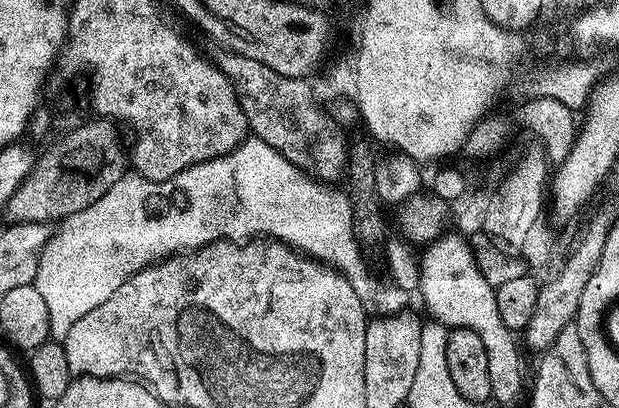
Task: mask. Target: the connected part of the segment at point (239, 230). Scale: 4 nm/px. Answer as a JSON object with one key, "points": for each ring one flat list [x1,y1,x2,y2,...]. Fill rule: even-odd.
{"points":[[245,139,226,155,192,165,165,181,151,181,139,175,120,177,102,199,59,222,42,251,34,284,46,303,46,311,50,311,51,340,63,342,70,327,74,327,86,311,94,311,98,303,106,303,106,299,110,299,110,295,138,271,166,257,198,250,211,241,244,243,263,235,273,241,283,241,296,252,341,273,348,267,370,267,369,258,356,253,362,241,352,223,352,206,347,192,330,193,319,188,321,186,294,167,290,159,255,139]]}

